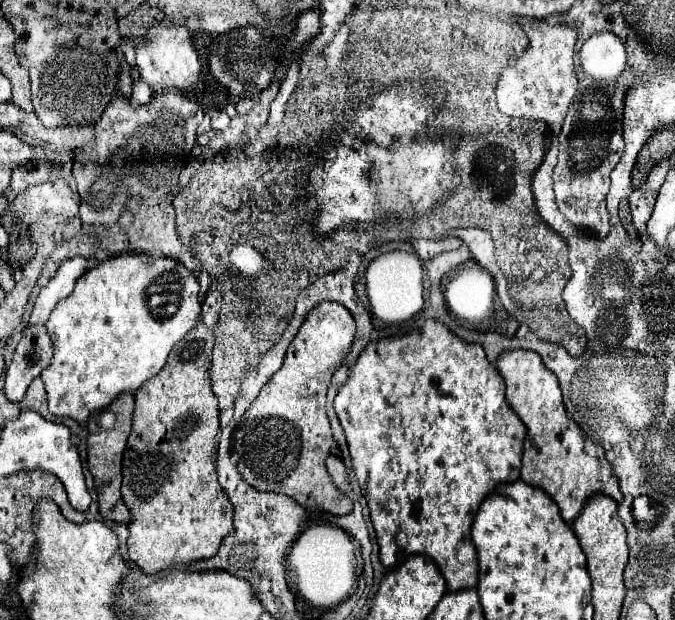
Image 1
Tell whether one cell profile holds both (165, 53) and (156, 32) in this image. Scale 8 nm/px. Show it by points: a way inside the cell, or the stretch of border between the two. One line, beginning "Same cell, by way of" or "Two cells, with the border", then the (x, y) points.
Same cell, by way of (161, 42)

